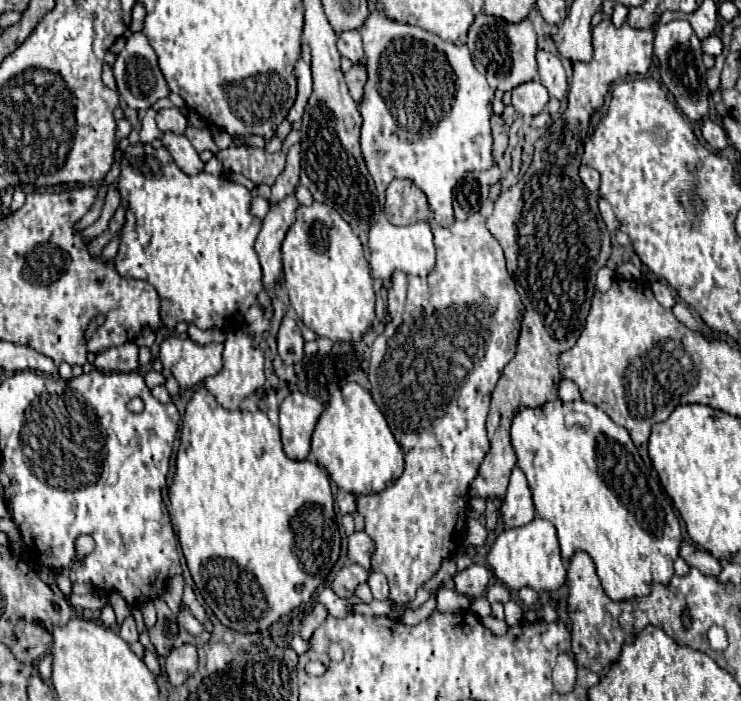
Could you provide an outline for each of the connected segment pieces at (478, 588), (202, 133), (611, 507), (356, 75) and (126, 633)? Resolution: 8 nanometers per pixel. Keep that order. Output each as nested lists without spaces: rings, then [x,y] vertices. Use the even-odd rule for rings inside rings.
[[[472,565],[472,567],[456,573],[456,577],[454,577],[456,591],[466,597],[484,595],[488,581],[490,581],[490,577],[488,577],[488,569],[484,565]]]
[[[190,125],[184,135],[188,137],[188,141],[192,143],[192,147],[194,147],[198,153],[202,153],[202,151],[206,151],[206,149],[210,149],[212,153],[218,153],[218,147],[216,147],[216,143],[214,143],[214,139],[212,139],[210,129],[196,129],[196,127]]]
[[[554,399],[540,407],[520,409],[512,417],[510,441],[516,453],[516,465],[528,479],[534,509],[542,519],[548,519],[556,527],[562,559],[566,563],[572,557],[572,551],[586,551],[598,567],[598,577],[612,599],[644,595],[654,581],[670,581],[682,539],[680,523],[662,485],[648,483],[650,475],[646,473],[646,467],[642,467],[642,457],[624,427],[610,421],[610,417],[592,403],[564,403]]]
[[[352,65],[352,69],[346,71],[344,77],[346,77],[346,83],[348,83],[352,99],[358,103],[362,99],[362,89],[364,89],[364,83],[366,83],[364,67],[362,65]]]
[[[132,615],[124,619],[124,623],[122,623],[122,627],[120,627],[120,637],[122,637],[126,643],[130,643],[130,645],[138,641],[138,629],[136,629],[136,621],[134,621]]]

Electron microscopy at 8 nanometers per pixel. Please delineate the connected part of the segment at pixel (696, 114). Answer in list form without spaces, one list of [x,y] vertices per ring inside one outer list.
[[[670,21],[666,25],[656,27],[654,37],[654,55],[660,61],[660,77],[668,91],[674,95],[678,107],[690,121],[702,121],[710,111],[710,89],[706,85],[706,67],[702,63],[702,47],[700,39],[692,31],[688,21]]]

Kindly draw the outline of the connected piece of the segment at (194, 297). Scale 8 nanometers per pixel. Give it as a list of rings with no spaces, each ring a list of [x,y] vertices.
[[[150,143],[128,145],[122,151],[118,193],[126,207],[126,221],[120,231],[120,245],[114,257],[118,275],[144,279],[156,287],[162,307],[160,319],[164,327],[176,327],[184,321],[198,329],[238,331],[244,325],[248,307],[258,305],[256,295],[264,289],[262,269],[254,251],[254,241],[260,233],[262,221],[254,217],[250,209],[250,191],[226,177],[214,177],[210,173],[198,173],[194,177],[184,175],[170,153],[164,147],[154,149]]]

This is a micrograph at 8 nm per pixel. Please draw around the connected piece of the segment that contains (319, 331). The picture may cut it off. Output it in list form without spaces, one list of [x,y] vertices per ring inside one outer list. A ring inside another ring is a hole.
[[[314,201],[312,205],[300,205],[296,209],[296,221],[288,229],[282,243],[282,265],[284,265],[284,287],[288,289],[290,305],[298,319],[310,327],[316,335],[328,337],[332,341],[352,341],[364,335],[374,321],[374,289],[370,265],[362,253],[362,243],[354,235],[352,227],[340,217],[340,213],[324,203]]]

